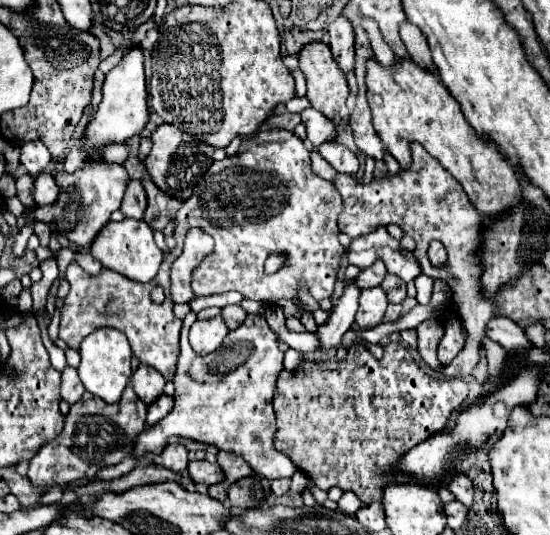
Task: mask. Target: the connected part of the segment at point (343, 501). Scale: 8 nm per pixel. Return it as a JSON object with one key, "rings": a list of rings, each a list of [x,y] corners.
{"rings":[[[344,492],[342,498],[338,500],[338,506],[340,506],[340,510],[346,512],[346,514],[356,514],[356,510],[362,506],[362,502],[360,502],[360,498],[354,496],[352,492]]]}

